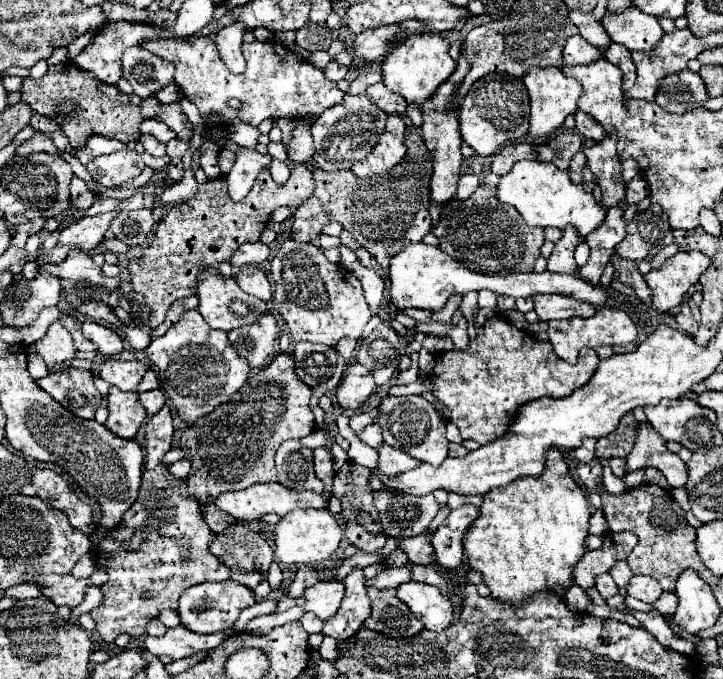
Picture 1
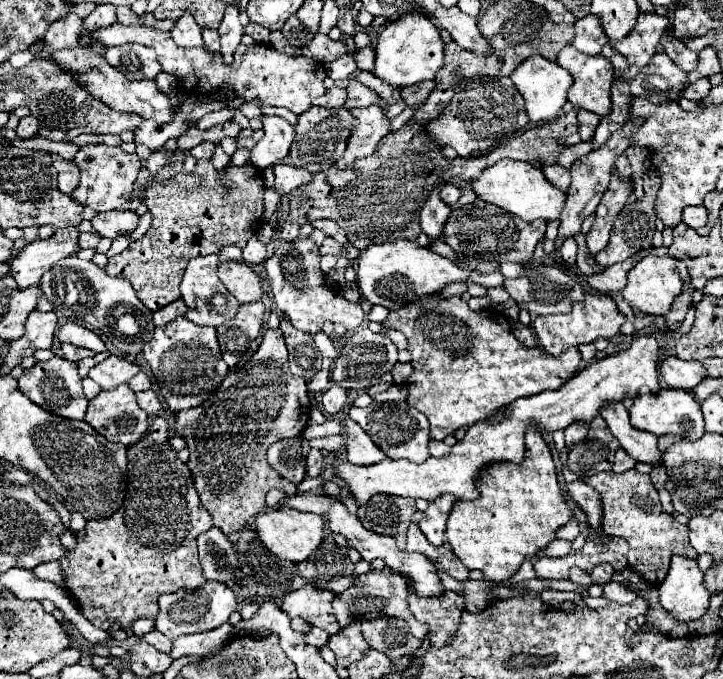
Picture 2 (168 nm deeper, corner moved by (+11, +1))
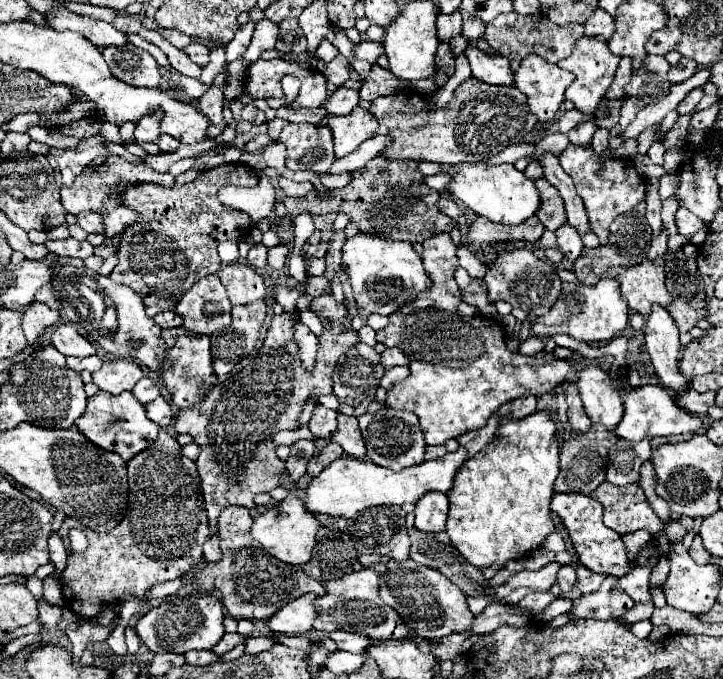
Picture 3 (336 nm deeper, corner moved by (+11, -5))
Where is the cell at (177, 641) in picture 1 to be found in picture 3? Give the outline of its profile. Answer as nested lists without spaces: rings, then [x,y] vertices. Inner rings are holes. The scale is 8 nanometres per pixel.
[[[224,633],[224,637],[220,639],[220,643],[212,651],[218,653],[218,655],[224,655],[224,653],[232,651],[236,645],[244,643],[244,641],[246,641],[246,635],[240,635],[240,633]]]

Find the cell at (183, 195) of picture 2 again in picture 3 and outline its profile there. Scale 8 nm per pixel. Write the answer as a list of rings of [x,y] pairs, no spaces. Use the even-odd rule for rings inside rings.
[[[224,163],[202,171],[196,181],[186,185],[160,187],[154,183],[136,183],[124,189],[124,199],[120,199],[120,203],[134,209],[138,219],[122,231],[116,251],[118,263],[110,279],[136,291],[144,299],[150,317],[174,309],[196,279],[220,269],[216,251],[220,241],[242,239],[250,233],[250,217],[218,201],[218,189],[222,185],[256,187],[258,173],[244,163]]]

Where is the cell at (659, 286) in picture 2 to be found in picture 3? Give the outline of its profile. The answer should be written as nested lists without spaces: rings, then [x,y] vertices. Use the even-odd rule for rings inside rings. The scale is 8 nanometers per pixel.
[[[644,259],[642,263],[626,269],[616,277],[622,289],[622,297],[626,297],[628,307],[634,313],[648,317],[650,305],[672,303],[672,295],[664,285],[664,259]]]

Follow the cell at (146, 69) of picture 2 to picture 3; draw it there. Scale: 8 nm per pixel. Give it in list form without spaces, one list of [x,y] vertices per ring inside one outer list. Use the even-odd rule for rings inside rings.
[[[126,43],[124,47],[104,47],[102,55],[116,79],[134,87],[158,87],[162,75],[148,51]]]

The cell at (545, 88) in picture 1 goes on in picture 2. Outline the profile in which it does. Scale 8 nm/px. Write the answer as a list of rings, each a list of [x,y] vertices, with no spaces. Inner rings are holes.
[[[540,55],[528,57],[524,63],[520,63],[510,79],[522,93],[526,101],[526,115],[534,125],[540,125],[540,121],[552,121],[562,111],[562,105],[566,103],[566,91],[572,85],[572,75],[568,71],[564,71],[558,63],[546,61]]]

